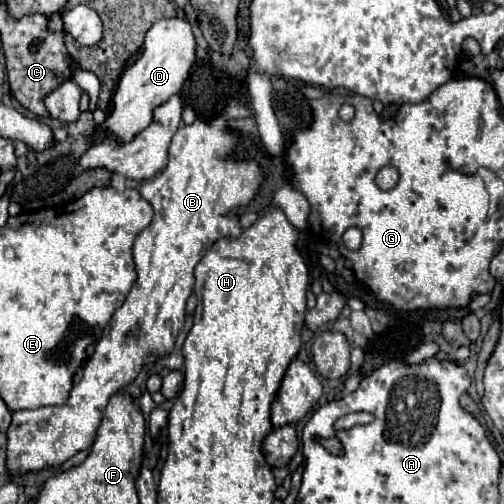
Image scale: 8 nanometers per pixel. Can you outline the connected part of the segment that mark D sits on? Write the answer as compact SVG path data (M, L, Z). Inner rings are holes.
M163 18L155 22L149 32L145 34L143 52L137 58L135 64L131 64L117 86L117 92L113 96L113 110L107 114L107 118L93 128L89 134L91 144L95 140L107 140L109 136L115 138L119 144L131 142L141 130L149 126L153 120L153 112L157 106L167 102L173 94L177 94L183 86L183 82L189 76L189 70L195 62L195 38L191 32L189 20L181 18Z

